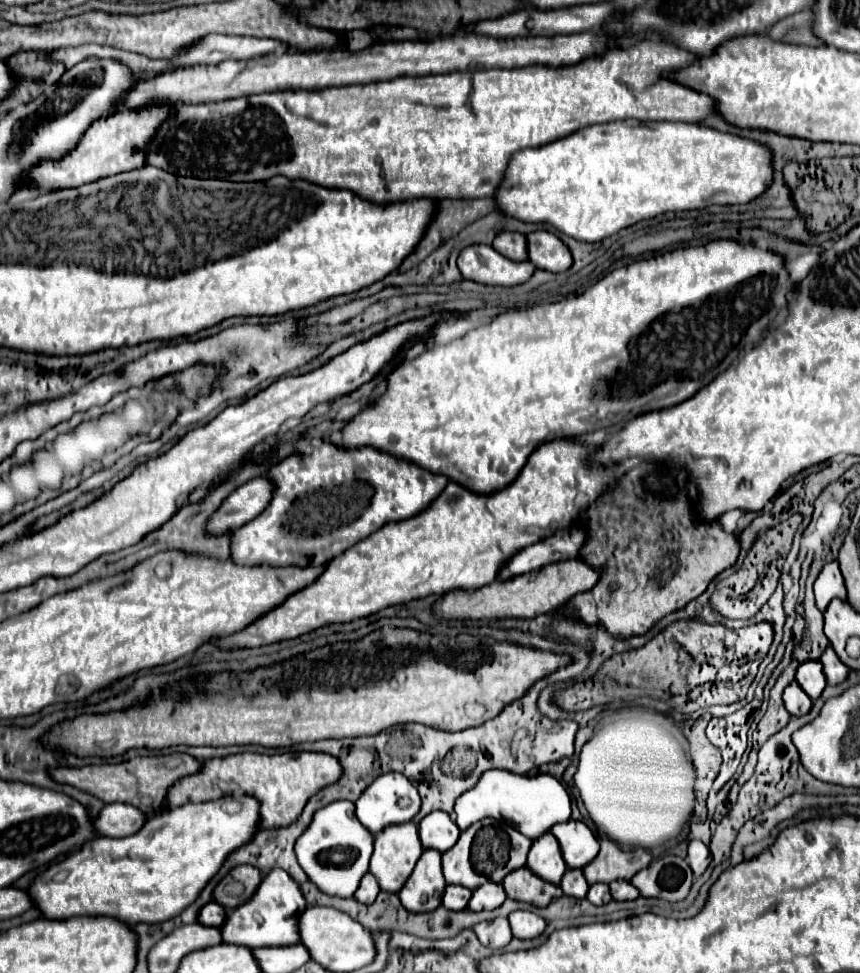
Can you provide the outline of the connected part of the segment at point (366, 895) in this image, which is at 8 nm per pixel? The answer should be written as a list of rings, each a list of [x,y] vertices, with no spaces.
[[[367,873],[361,879],[361,885],[359,885],[357,893],[355,893],[355,899],[361,899],[361,903],[373,903],[377,899],[379,891],[381,891],[381,887],[379,887],[377,879],[371,873]]]

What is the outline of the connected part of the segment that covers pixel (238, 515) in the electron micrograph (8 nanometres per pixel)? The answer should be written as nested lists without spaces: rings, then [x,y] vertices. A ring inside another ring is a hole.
[[[263,475],[237,487],[233,495],[225,499],[221,511],[213,515],[213,531],[233,531],[241,527],[241,523],[255,519],[273,499],[273,491],[275,485]]]

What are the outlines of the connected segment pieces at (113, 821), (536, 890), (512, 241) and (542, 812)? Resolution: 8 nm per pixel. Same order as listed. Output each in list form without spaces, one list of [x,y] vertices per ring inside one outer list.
[[[109,803],[97,817],[101,837],[127,837],[137,833],[145,823],[145,815],[129,803]]]
[[[527,867],[511,871],[503,879],[503,887],[505,887],[505,893],[509,899],[525,901],[525,903],[531,903],[537,907],[547,907],[553,899],[563,895],[561,887],[543,881]]]
[[[501,231],[493,239],[493,247],[495,247],[495,251],[499,251],[501,255],[505,255],[509,259],[515,259],[515,261],[527,259],[527,241],[525,241],[525,235],[521,235],[521,233]]]
[[[491,769],[491,771],[485,771],[481,775],[479,783],[471,791],[465,791],[455,803],[455,823],[461,831],[465,831],[469,825],[473,825],[485,817],[507,821],[525,837],[535,839],[535,837],[543,835],[545,831],[549,831],[555,823],[569,821],[571,799],[567,795],[565,787],[553,775],[525,777],[525,775],[517,775],[513,771]]]

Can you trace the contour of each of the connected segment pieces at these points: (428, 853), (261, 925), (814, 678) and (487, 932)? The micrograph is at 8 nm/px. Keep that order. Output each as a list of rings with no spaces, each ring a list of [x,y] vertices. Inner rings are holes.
[[[425,849],[411,877],[399,891],[399,899],[407,911],[433,911],[441,905],[445,885],[447,883],[441,871],[441,853]]]
[[[273,869],[263,877],[255,895],[247,903],[229,911],[221,931],[225,931],[227,943],[247,945],[253,949],[273,947],[273,945],[295,945],[295,943],[301,943],[299,917],[305,911],[305,907],[307,907],[307,901],[299,883],[287,871]]]
[[[805,661],[805,663],[801,663],[799,669],[797,669],[797,683],[801,685],[801,689],[811,699],[817,699],[817,695],[821,695],[823,689],[827,687],[821,663],[819,661]]]
[[[497,917],[493,921],[481,921],[473,927],[473,931],[481,939],[481,943],[491,949],[503,949],[513,939],[509,921],[505,917]]]

